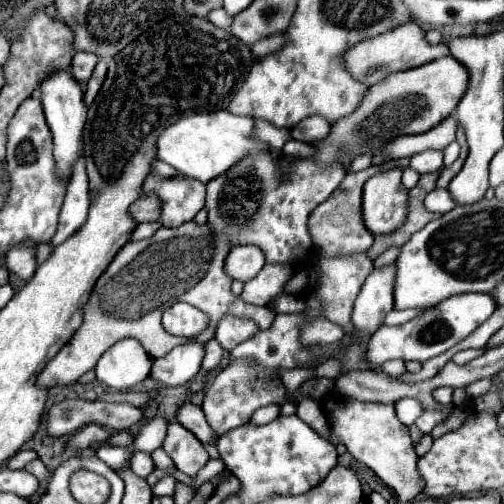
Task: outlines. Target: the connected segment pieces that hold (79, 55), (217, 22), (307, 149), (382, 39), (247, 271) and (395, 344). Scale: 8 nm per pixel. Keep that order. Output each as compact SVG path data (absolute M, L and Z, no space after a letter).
M76 52L72 56L72 64L70 64L70 74L74 76L74 80L78 82L88 82L92 76L92 70L98 62L98 56L90 54L90 52Z
M212 10L208 14L207 19L215 26L226 30L230 30L233 22L233 17L228 17L225 10Z
M294 139L287 141L282 149L284 155L300 157L303 159L311 158L314 156L314 152L316 152L316 150L312 144L306 144Z
M410 22L410 24L398 26L398 28L390 30L390 32L384 32L382 36L366 38L360 44L350 46L342 54L342 64L350 72L350 76L354 76L354 80L358 80L358 82L362 82L366 86L372 86L372 84L380 82L380 80L384 80L384 76L388 76L392 72L410 70L410 68L422 66L426 62L438 60L442 56L448 56L448 54L450 54L448 46L444 46L444 44L430 46L426 42L426 38L424 38L424 30L416 22Z
M234 246L226 258L226 272L242 282L254 278L266 264L262 250L258 246Z
M462 294L462 296L450 296L448 300L442 300L440 304L424 310L420 316L412 318L406 324L400 326L380 326L370 342L368 342L368 366L370 370L380 370L382 362L402 358L424 362L428 358L434 358L448 348L456 346L460 340L470 336L484 320L490 318L490 314L496 310L496 304L492 296L488 294Z

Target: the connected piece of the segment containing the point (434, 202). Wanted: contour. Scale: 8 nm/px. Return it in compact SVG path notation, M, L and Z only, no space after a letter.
M440 188L432 190L432 192L426 196L424 204L426 204L426 208L428 208L430 212L440 212L440 214L446 214L446 212L450 212L450 210L456 206L456 202L454 202L454 198L450 196L450 192L448 192L448 190L440 190Z

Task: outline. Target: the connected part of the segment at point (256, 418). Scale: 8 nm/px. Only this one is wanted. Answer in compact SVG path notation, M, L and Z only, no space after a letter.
M270 404L256 410L250 419L250 423L264 425L272 422L272 420L278 418L278 416L280 416L280 406L278 406L278 404Z

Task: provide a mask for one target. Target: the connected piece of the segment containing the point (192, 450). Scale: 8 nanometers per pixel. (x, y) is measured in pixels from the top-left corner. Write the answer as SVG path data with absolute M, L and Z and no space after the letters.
M170 422L162 448L172 458L174 466L188 476L194 476L208 462L208 452L202 442L178 422Z

